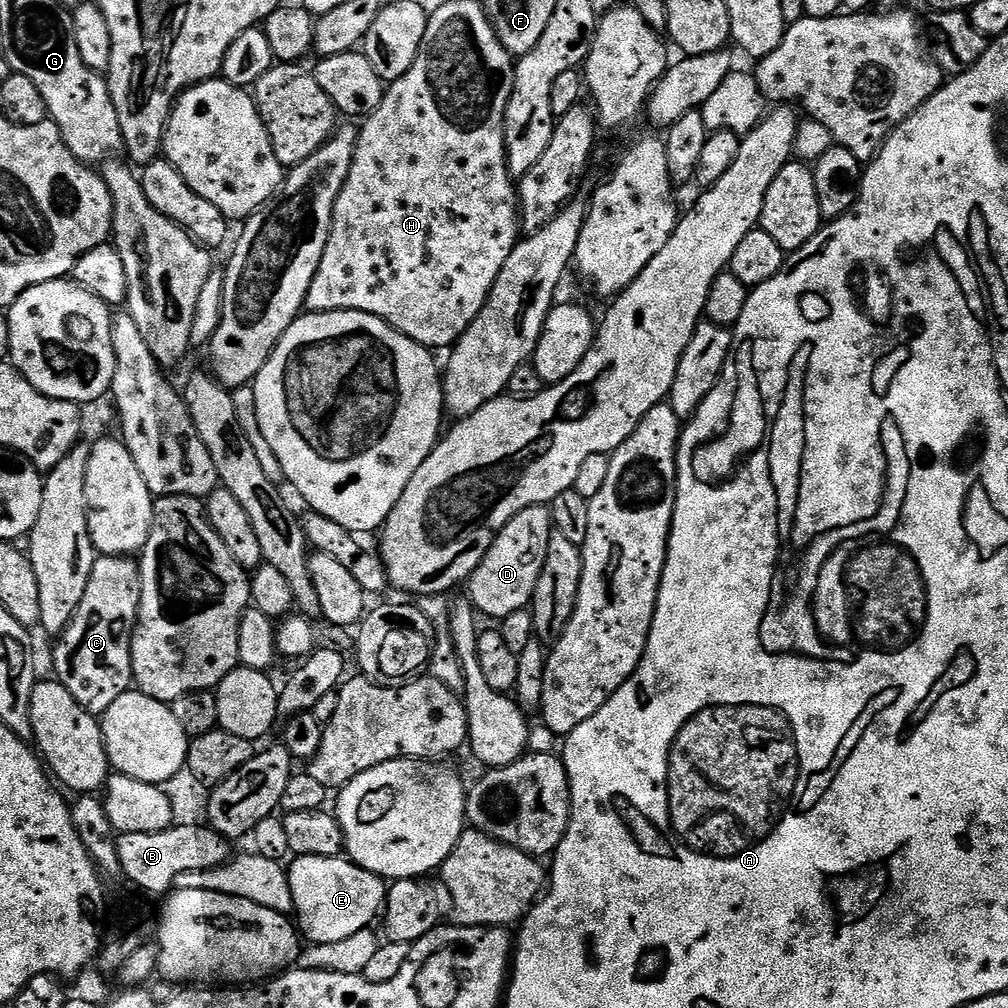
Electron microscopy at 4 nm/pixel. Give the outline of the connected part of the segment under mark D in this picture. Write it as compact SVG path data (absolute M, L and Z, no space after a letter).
M544 506L522 510L506 522L504 529L496 535L496 541L488 547L488 553L466 581L466 589L472 595L471 607L477 613L489 612L493 621L499 622L505 616L531 605L553 530L551 511Z

